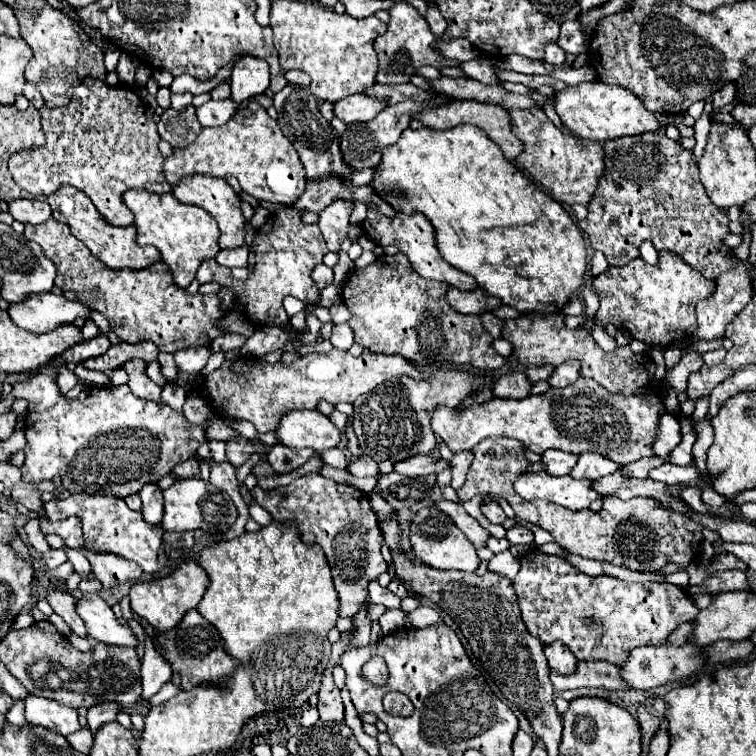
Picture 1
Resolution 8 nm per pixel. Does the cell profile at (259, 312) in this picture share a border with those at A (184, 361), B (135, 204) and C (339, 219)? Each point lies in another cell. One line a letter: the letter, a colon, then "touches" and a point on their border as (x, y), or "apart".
A: apart
B: touches (200, 264)
C: touches (323, 237)

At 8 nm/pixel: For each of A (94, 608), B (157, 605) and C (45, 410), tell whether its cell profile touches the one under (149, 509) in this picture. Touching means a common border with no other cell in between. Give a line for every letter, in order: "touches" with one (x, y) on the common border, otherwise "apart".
A: apart
B: apart
C: touches (146, 484)

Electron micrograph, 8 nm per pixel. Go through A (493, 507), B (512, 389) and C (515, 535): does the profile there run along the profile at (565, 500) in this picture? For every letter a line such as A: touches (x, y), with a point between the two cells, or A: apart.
A: apart
B: apart
C: apart

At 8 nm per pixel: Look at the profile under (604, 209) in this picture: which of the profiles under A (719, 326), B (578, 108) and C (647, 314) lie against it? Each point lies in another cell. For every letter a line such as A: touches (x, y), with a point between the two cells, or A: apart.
A: touches (725, 271)
B: touches (633, 135)
C: touches (687, 264)

